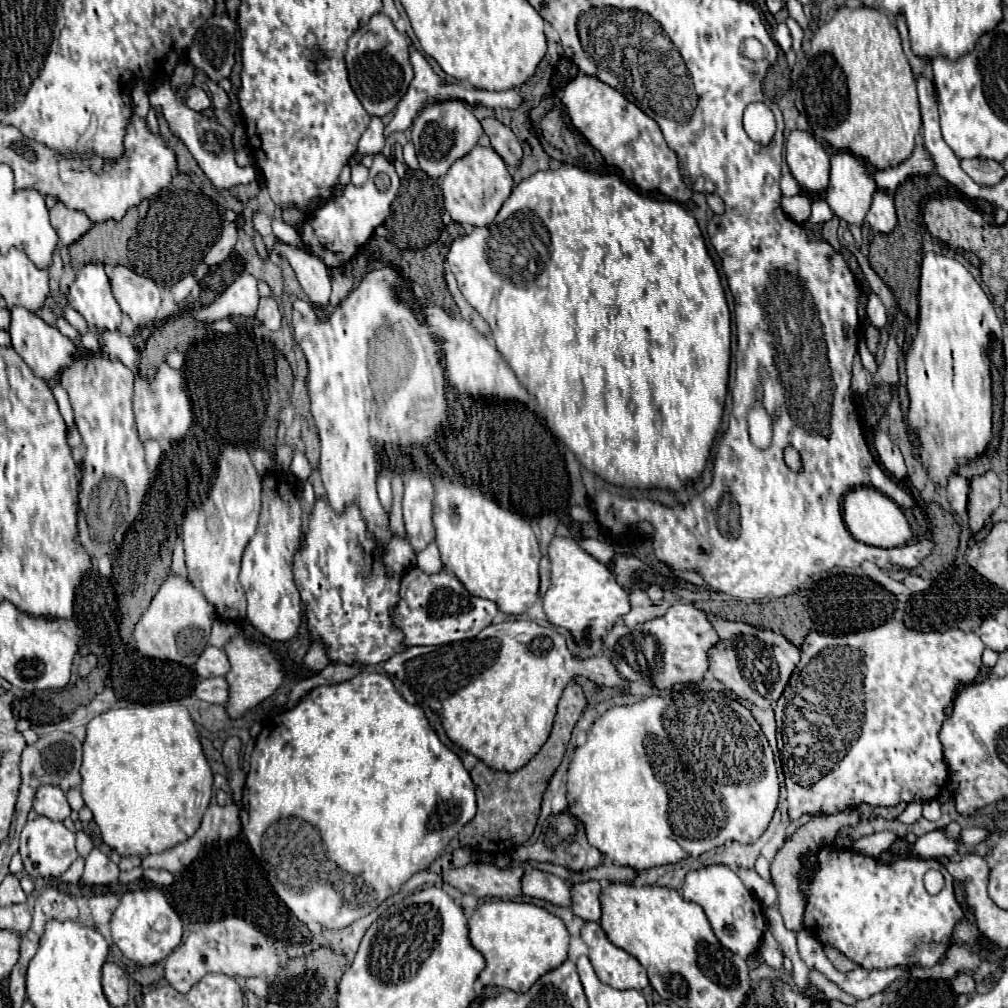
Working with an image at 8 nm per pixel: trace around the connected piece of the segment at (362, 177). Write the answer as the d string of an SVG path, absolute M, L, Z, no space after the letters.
M357 164L351 168L351 184L353 186L363 186L367 182L367 174L369 170L363 164Z

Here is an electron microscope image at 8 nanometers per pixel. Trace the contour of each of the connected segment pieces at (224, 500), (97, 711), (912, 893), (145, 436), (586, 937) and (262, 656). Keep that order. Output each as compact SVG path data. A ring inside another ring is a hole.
M227 446L225 452L221 452L217 467L217 480L207 500L199 510L191 510L183 520L185 564L193 586L215 606L217 616L221 620L239 622L245 618L245 594L237 576L241 554L257 528L261 510L261 476L251 464L247 450L235 446ZM207 536L213 536L213 542L209 542Z
M105 688L102 693L98 694L88 705L77 707L73 713L62 721L55 723L55 728L51 732L65 732L65 734L73 734L79 742L81 742L81 794L85 800L85 806L93 812L93 818L101 830L101 838L103 842L115 850L119 856L139 856L145 858L147 854L159 854L165 852L181 842L185 842L187 838L191 838L195 834L195 830L201 824L201 818L209 806L211 800L211 788L213 788L213 774L211 768L203 756L201 750L201 742L195 730L195 724L187 712L187 708L178 701L168 700L167 702L153 704L131 704L125 700L117 699L110 688Z
M819 846L815 852L801 854L801 894L805 898L803 928L819 940L823 946L833 946L849 960L865 970L875 968L931 968L939 964L951 944L951 934L957 922L963 920L965 912L953 892L953 876L937 860L921 858L899 858L891 864L883 864L871 856L859 854L855 850L831 850L829 846ZM929 868L939 870L947 880L945 888L931 896L923 886L923 876Z
M161 364L155 378L143 380L135 378L135 400L133 400L133 410L135 410L135 422L139 430L139 438L145 440L157 440L157 438L167 438L167 440L181 440L185 432L191 428L191 406L189 398L183 390L183 376L179 370L169 368L167 364Z
M585 922L581 938L591 950L589 960L603 984L617 990L643 990L649 984L645 968L631 954L611 944L599 922Z
M235 636L225 646L225 652L227 652L227 658L231 662L231 670L225 676L229 682L229 702L227 702L225 712L229 718L241 718L247 710L257 706L265 698L269 698L281 686L283 674L281 674L281 666L277 662L275 654L267 646L253 644L253 642L245 640L243 636Z

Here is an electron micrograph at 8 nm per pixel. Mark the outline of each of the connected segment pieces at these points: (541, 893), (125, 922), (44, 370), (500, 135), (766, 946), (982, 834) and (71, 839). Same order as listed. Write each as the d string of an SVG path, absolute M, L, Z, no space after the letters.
M531 870L523 876L521 882L523 894L539 900L547 900L555 906L569 906L569 884L553 874L541 872L541 870Z
M157 888L123 894L121 904L111 918L113 944L119 946L127 958L143 966L151 966L165 960L181 944L181 936L183 936L181 920L165 900L163 892Z
M15 306L11 310L11 328L9 328L9 334L11 334L11 340L13 340L15 352L43 380L51 380L53 376L57 376L63 368L67 368L73 362L73 356L75 356L73 342L67 336L63 336L59 332L59 328L47 324L45 320L41 320L37 314L29 312L23 306Z
M485 118L481 122L481 126L483 126L485 134L489 136L493 150L503 158L503 162L511 168L517 168L521 164L523 150L521 150L517 136L513 134L513 130L507 128L505 124L501 124L497 118Z
M765 932L765 934L763 934L759 952L761 952L761 956L763 956L763 962L765 962L769 968L777 970L777 942L775 942L775 938L771 936L771 932Z
M969 828L969 830L963 830L963 832L961 832L959 840L963 840L965 844L973 844L973 846L977 846L977 844L985 842L985 840L991 838L991 836L993 836L993 832L987 830L987 828Z
M37 816L35 820L29 820L21 832L21 848L19 854L23 858L25 872L31 878L47 878L47 876L61 876L75 860L75 834L63 826L63 822L49 820L47 816Z

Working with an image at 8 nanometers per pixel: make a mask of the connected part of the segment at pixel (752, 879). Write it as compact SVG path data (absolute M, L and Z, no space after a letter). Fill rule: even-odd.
M739 866L737 874L741 876L743 884L749 888L749 892L753 892L753 896L761 902L764 908L772 906L777 900L777 893L773 884L763 880L755 870L747 870L747 868Z

